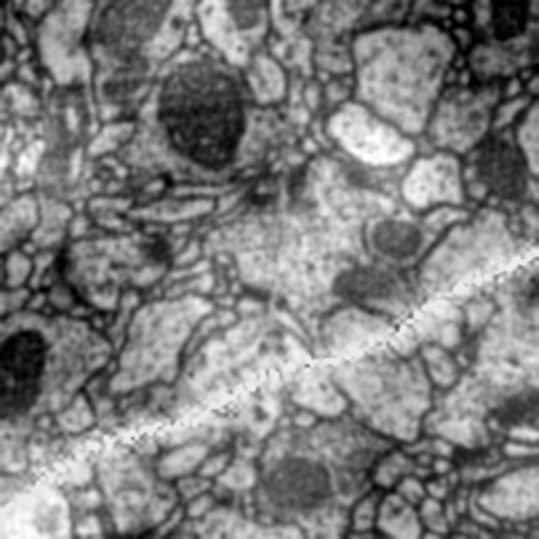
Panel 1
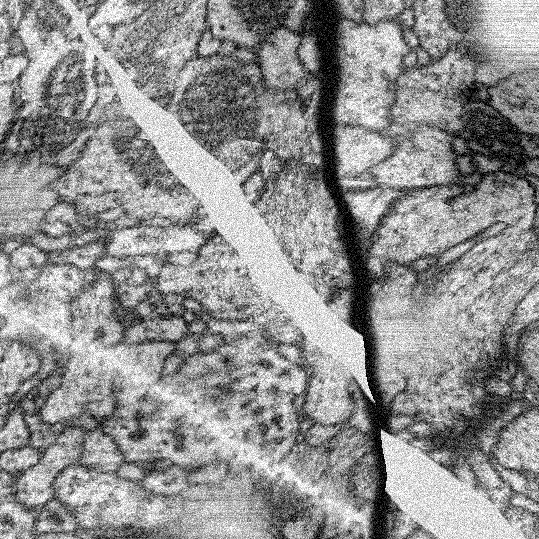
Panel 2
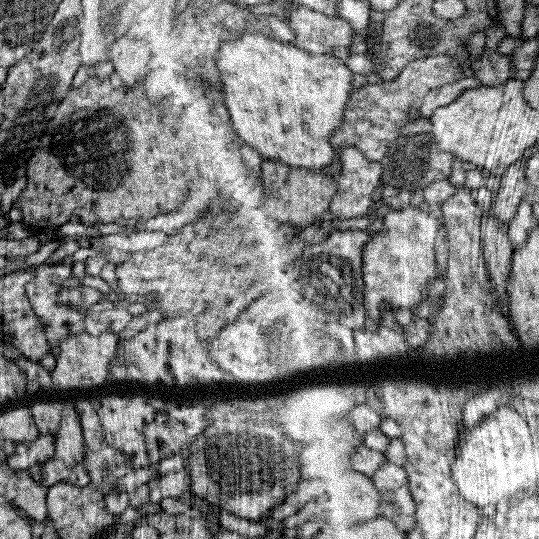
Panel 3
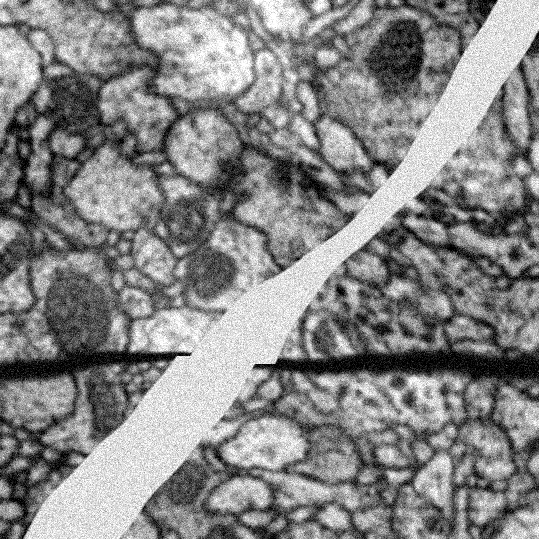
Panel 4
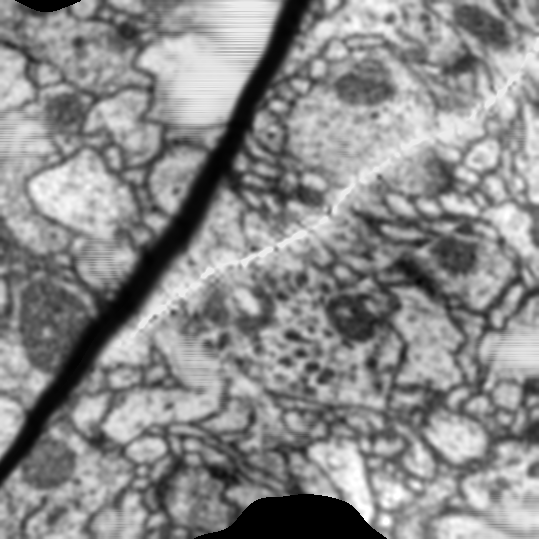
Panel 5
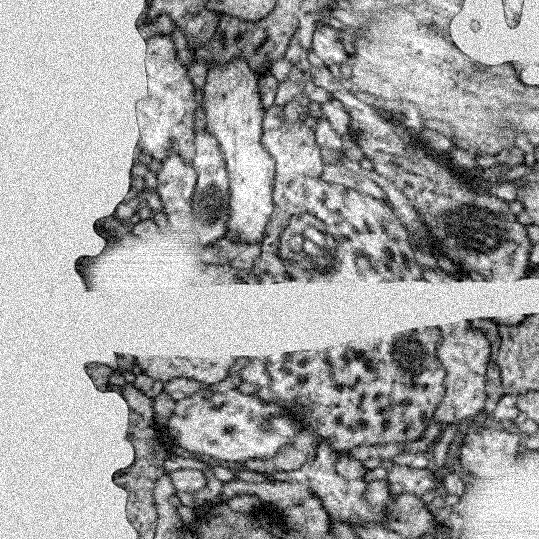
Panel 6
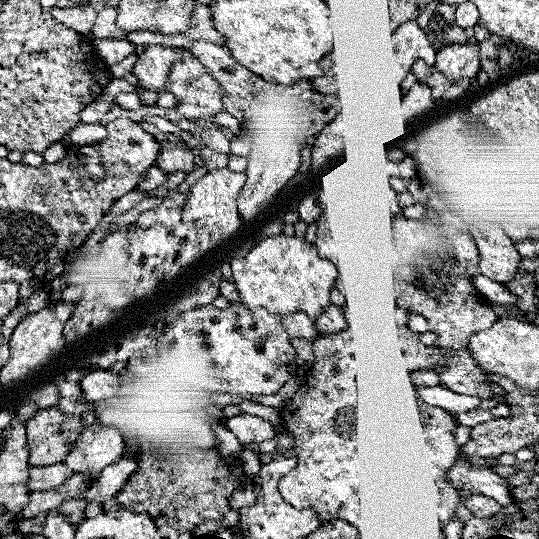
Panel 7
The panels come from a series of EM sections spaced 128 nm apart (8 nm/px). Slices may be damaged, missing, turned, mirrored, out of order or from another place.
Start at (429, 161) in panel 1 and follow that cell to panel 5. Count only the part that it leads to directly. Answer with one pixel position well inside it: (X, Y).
(121, 113)

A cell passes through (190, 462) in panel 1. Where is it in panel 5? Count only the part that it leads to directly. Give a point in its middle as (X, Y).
(339, 458)

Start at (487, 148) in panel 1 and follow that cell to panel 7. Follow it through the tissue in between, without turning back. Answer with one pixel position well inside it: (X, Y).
(439, 21)

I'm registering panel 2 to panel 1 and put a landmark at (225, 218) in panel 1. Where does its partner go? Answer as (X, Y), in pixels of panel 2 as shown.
(195, 257)

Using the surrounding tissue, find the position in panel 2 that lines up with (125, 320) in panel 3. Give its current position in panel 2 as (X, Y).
(177, 329)

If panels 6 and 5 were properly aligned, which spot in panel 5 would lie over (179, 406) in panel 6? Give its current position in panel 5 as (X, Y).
(112, 392)

